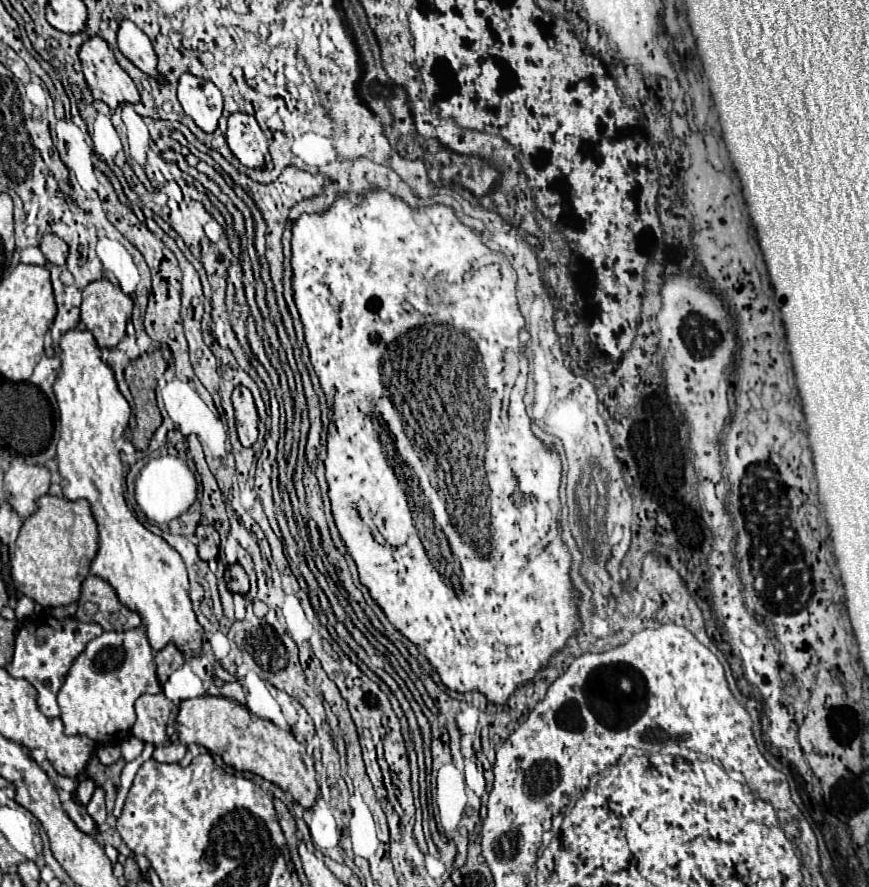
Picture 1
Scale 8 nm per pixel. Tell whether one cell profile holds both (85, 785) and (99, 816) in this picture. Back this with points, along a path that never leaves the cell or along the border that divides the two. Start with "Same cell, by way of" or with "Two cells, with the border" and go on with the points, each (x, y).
Two cells, with the border (85, 806), (87, 806), (87, 803), (89, 803), (89, 801), (91, 800), (93, 793), (96, 791), (96, 788)

